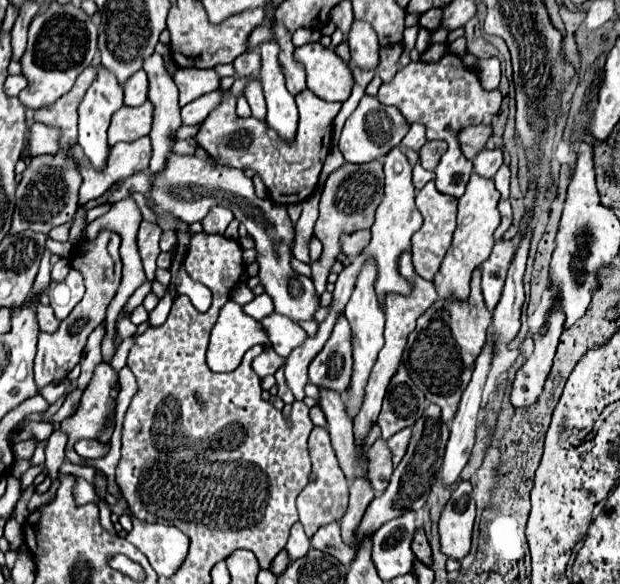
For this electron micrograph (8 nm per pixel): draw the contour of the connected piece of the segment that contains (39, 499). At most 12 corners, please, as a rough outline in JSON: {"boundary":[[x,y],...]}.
{"boundary":[[60,479],[52,481],[48,493],[36,493],[28,501],[28,511],[46,505],[56,497]]}

